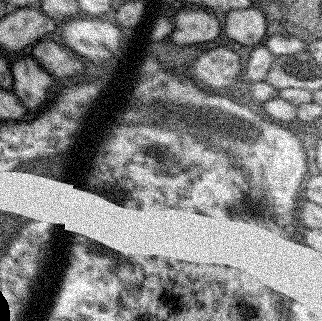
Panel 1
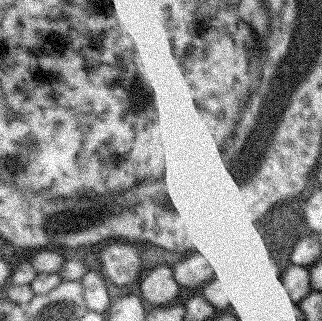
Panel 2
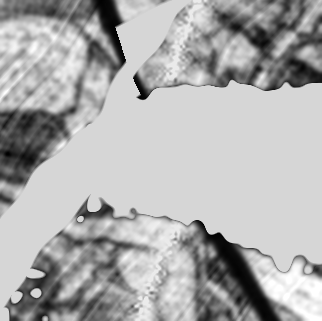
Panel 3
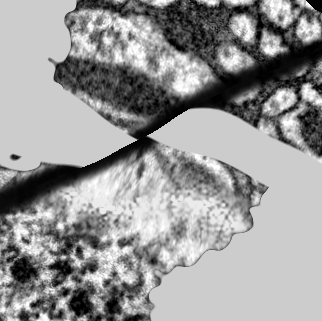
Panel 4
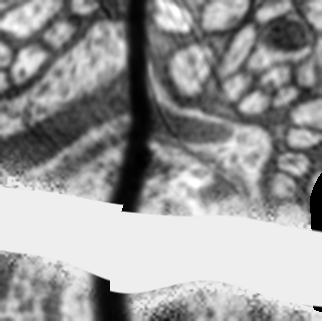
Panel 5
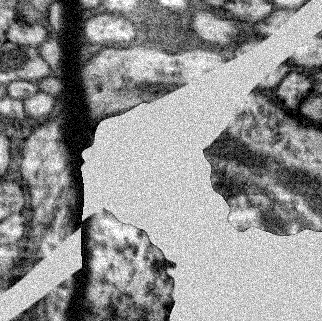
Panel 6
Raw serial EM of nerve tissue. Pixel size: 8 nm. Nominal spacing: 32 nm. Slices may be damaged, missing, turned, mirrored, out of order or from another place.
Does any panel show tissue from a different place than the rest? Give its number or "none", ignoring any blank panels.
3

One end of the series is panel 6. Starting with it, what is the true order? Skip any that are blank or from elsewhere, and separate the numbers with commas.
6, 4, 2, 1, 5

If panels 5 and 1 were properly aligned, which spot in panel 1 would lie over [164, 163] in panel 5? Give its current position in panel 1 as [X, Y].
[185, 160]

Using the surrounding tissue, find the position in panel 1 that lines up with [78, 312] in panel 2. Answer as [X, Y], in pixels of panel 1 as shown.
[286, 60]

